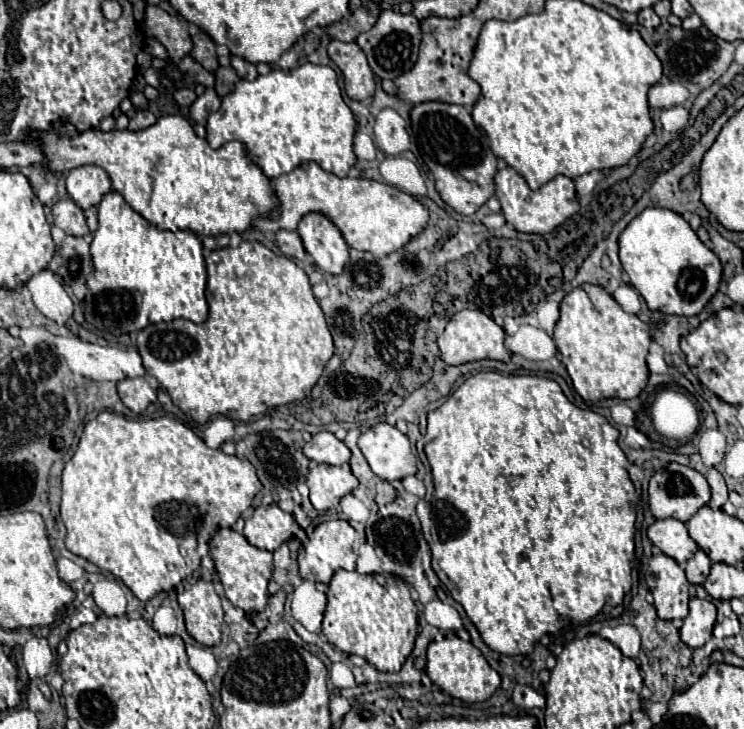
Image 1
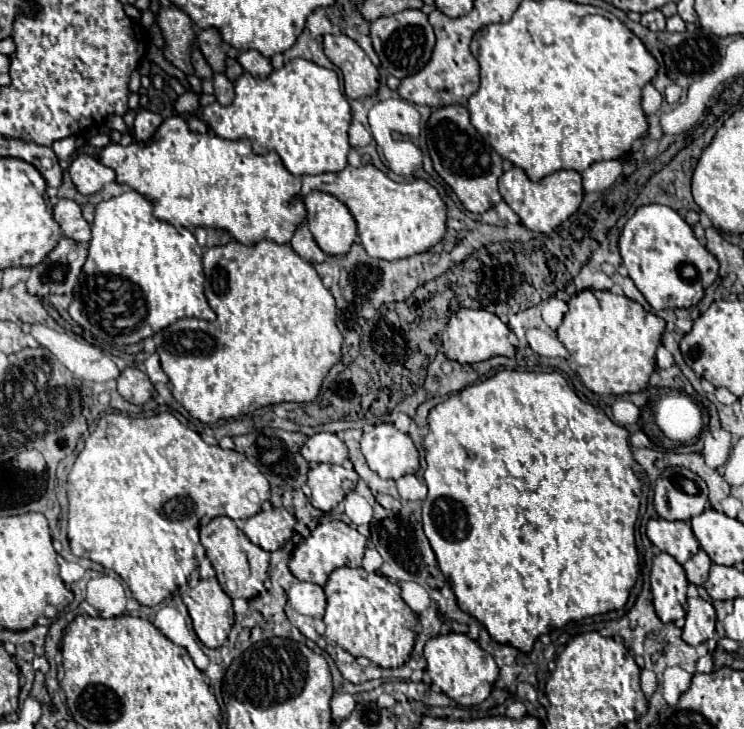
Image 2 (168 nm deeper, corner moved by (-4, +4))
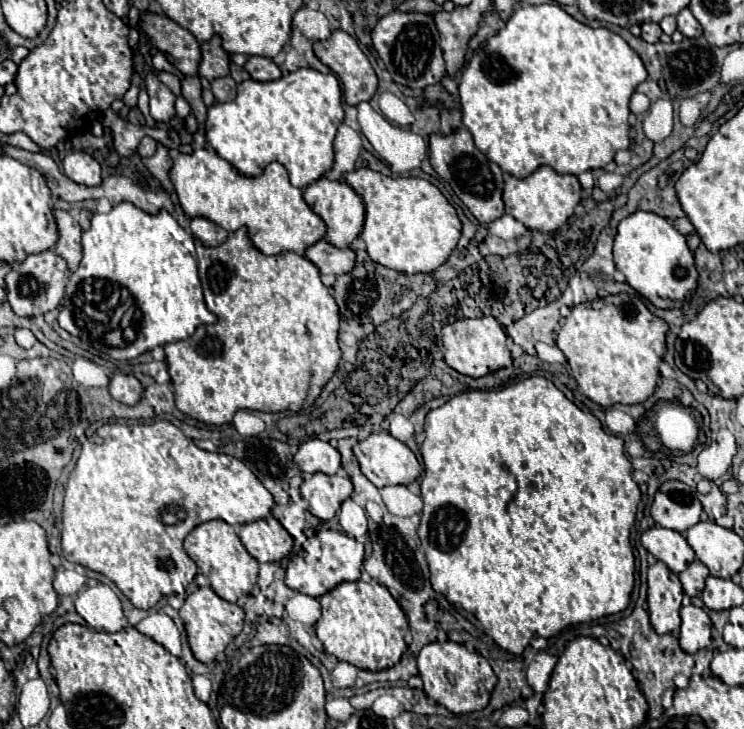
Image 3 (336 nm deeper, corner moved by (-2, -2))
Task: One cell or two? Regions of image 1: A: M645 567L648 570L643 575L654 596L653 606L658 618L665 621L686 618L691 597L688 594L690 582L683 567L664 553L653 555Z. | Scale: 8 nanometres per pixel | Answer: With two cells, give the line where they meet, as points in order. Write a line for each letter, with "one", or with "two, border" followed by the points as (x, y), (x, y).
A: one

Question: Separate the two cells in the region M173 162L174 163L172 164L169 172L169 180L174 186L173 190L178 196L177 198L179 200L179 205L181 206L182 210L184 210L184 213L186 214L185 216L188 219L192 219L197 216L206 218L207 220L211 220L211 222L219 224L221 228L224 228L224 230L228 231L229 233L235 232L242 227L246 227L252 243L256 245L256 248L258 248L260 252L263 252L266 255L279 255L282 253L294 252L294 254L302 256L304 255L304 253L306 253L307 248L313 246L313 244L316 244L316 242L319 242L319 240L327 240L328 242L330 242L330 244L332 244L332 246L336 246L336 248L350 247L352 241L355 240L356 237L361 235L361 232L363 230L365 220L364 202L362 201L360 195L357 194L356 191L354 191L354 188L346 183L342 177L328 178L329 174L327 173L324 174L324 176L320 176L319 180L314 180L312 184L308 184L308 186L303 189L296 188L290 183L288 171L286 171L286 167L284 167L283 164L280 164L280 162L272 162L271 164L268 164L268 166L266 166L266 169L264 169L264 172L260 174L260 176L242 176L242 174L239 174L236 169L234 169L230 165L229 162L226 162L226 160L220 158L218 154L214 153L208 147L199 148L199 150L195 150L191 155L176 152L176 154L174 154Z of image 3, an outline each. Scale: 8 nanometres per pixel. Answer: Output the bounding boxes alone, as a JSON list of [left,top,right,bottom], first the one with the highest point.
[[169,147,326,256],[303,174,365,248]]

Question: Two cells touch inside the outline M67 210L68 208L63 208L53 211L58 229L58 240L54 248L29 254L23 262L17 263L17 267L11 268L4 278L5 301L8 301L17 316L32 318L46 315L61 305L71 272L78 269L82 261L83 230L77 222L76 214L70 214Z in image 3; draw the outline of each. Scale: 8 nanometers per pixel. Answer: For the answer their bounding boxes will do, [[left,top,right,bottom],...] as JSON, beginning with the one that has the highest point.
[[53,208,83,272],[5,249,70,318]]

